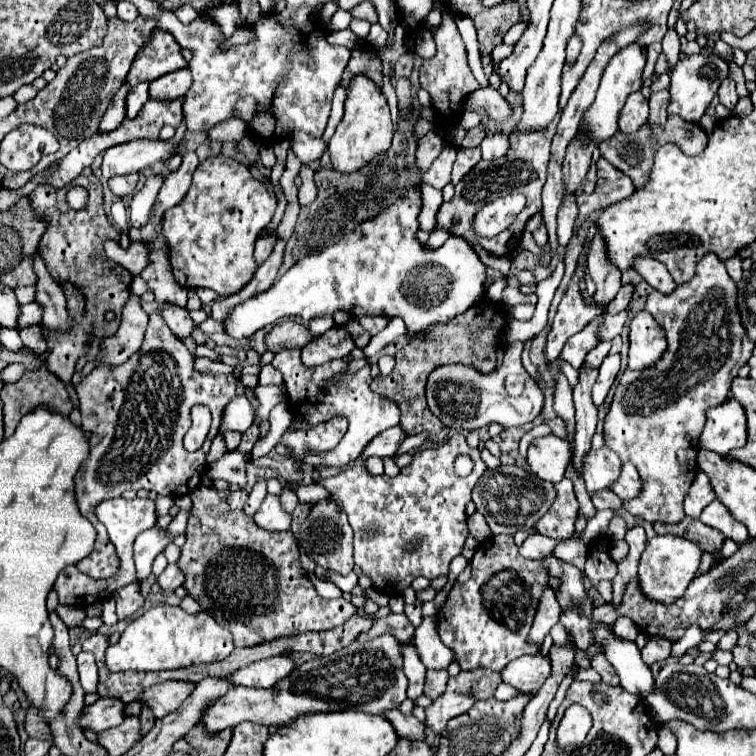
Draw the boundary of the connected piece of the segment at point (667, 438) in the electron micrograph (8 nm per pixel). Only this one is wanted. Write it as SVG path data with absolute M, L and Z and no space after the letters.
M707 254L693 276L683 286L677 286L671 294L651 292L647 296L645 310L665 328L667 332L667 352L663 360L647 370L631 372L625 370L621 376L621 384L617 386L613 404L605 418L605 446L611 448L623 462L631 462L637 466L643 478L643 490L631 502L625 502L625 510L647 522L667 522L679 524L685 518L683 500L687 496L687 488L691 488L691 480L697 474L697 442L701 430L705 426L707 408L715 408L729 398L731 380L737 376L739 368L747 364L753 354L755 342L749 340L747 332L743 332L743 324L739 322L737 308L737 284L727 274L725 262L721 262L715 254Z

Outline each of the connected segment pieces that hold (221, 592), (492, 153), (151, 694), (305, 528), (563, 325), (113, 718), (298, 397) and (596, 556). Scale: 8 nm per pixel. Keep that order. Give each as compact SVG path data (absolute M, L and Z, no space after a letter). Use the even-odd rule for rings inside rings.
M199 484L195 492L191 492L193 500L193 516L187 524L187 542L181 548L181 558L177 562L183 568L185 582L183 588L187 594L199 602L199 606L215 616L219 624L231 630L235 646L257 646L265 640L273 640L279 636L293 636L299 632L307 632L303 628L319 628L329 630L345 620L349 620L357 608L345 598L325 600L317 594L313 582L307 578L307 572L299 560L297 538L291 530L287 532L267 532L255 524L251 516L243 512L243 504L247 500L245 490L237 492L221 492L213 486Z
M497 132L497 134L485 136L479 148L481 148L481 152L483 152L483 160L503 158L503 156L507 154L509 140L507 140L507 136L505 136L503 132Z
M171 680L171 682L155 684L153 688L147 688L147 692L143 692L139 696L139 702L149 704L155 718L163 718L163 716L175 712L175 708L179 708L179 704L183 704L183 700L187 700L187 696L193 692L193 688L195 688L195 684L187 684L185 680Z
M331 500L317 502L305 522L301 524L301 538L305 538L305 550L307 554L323 568L335 570L339 574L349 574L355 566L353 562L353 530L347 522L347 516L339 512L337 504Z
M577 266L577 270L575 270L575 274L573 274L573 278L571 278L571 282L569 282L565 294L563 294L563 300L557 308L551 330L547 334L545 356L547 356L549 362L553 362L561 354L565 342L573 334L583 330L595 316L603 314L605 308L607 308L607 304L585 302L581 288L579 288L581 282L585 282L585 272L583 272L581 266Z
M99 698L95 704L83 708L81 716L81 728L91 728L93 732L103 732L107 728L119 726L127 714L125 706L121 700L111 700L111 698Z
M297 348L295 350L281 350L275 354L275 358L271 362L273 366L277 366L279 372L283 372L283 382L287 384L291 408L295 412L301 412L305 416L305 420L309 420L311 424L321 422L321 420L329 420L331 414L345 416L349 420L349 428L347 428L347 434L343 436L343 440L333 450L329 450L325 454L307 454L305 464L309 464L309 466L327 464L327 466L335 466L335 468L353 464L357 458L361 458L363 448L379 432L399 424L399 406L393 400L387 400L385 396L379 396L371 390L373 378L371 378L369 366L361 368L357 374L351 374L349 378L333 382L333 376L341 374L345 370L343 360L331 360L327 364L307 368L307 366L303 366L299 354L301 354L301 350L297 350ZM291 374L293 374L293 378L291 378Z
M605 538L599 544L591 544L592 550L588 553L585 563L585 574L595 584L595 588L599 586L601 580L613 582L613 578L617 576L617 564L611 560L605 546L607 546Z

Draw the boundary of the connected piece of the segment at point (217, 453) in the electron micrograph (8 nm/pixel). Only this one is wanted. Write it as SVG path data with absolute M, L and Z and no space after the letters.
M217 434L217 436L213 438L213 444L211 444L211 452L209 452L207 462L215 462L215 460L219 460L225 452L227 452L227 448L225 448L225 440Z

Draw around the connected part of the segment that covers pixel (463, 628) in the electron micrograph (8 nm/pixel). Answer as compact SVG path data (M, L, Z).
M491 536L489 540L481 542L481 544L477 546L473 558L471 558L471 578L469 578L465 584L455 584L453 590L451 590L451 594L449 594L449 598L447 598L447 602L445 602L443 608L437 612L437 632L439 632L441 640L443 640L443 644L449 646L449 648L455 652L455 658L457 658L457 662L459 662L459 666L461 666L463 670L489 668L489 670L501 672L511 660L515 660L515 658L519 658L519 656L523 656L523 654L535 654L539 648L527 644L527 636L529 636L529 630L531 630L531 624L533 624L533 618L535 618L535 608L539 606L539 596L541 596L541 592L543 592L543 586L547 586L547 574L545 574L545 570L539 566L539 562L535 562L535 560L525 560L523 556L517 554L517 546L515 546L515 542L513 542L513 536Z

